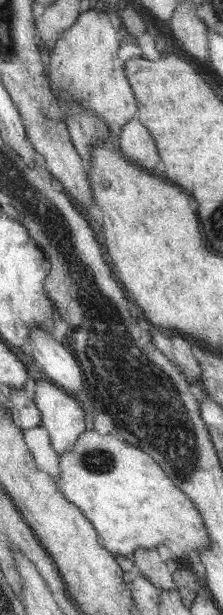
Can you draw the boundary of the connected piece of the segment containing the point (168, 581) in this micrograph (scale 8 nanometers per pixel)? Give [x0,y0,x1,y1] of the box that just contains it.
[133,549,177,589]

